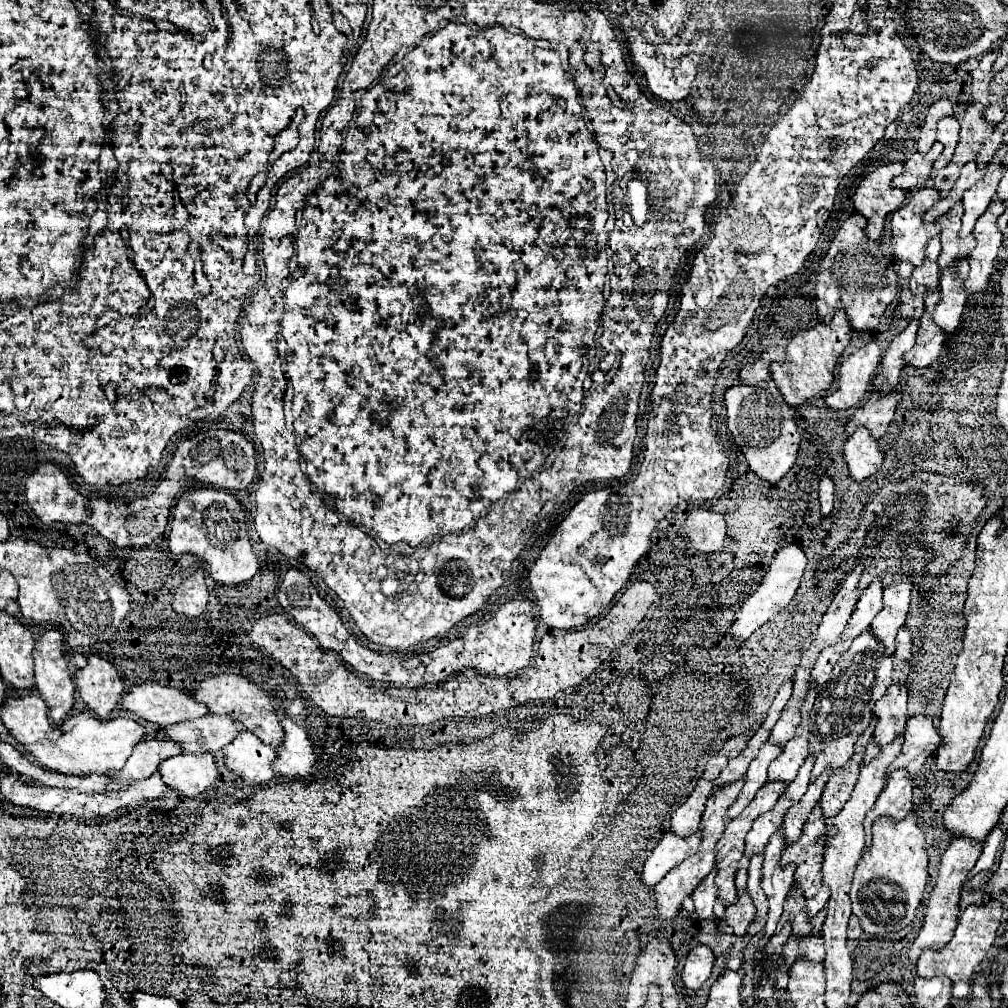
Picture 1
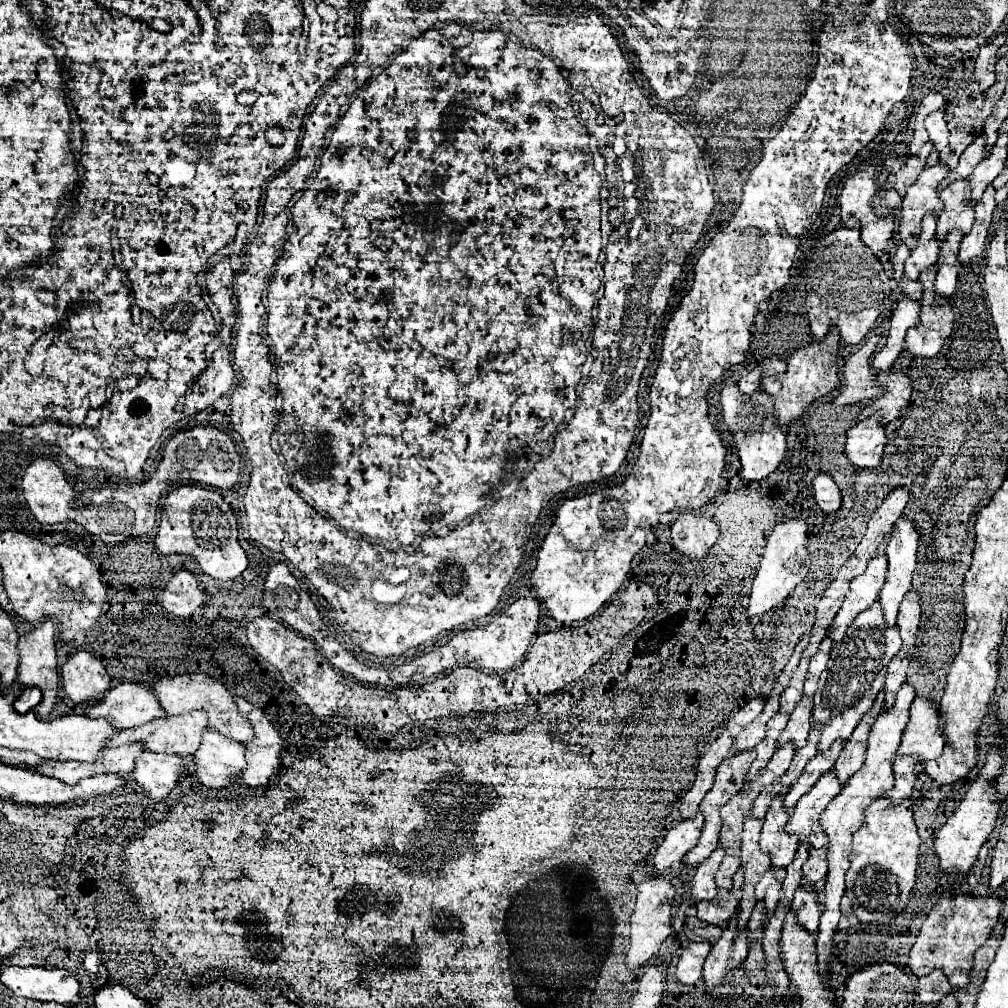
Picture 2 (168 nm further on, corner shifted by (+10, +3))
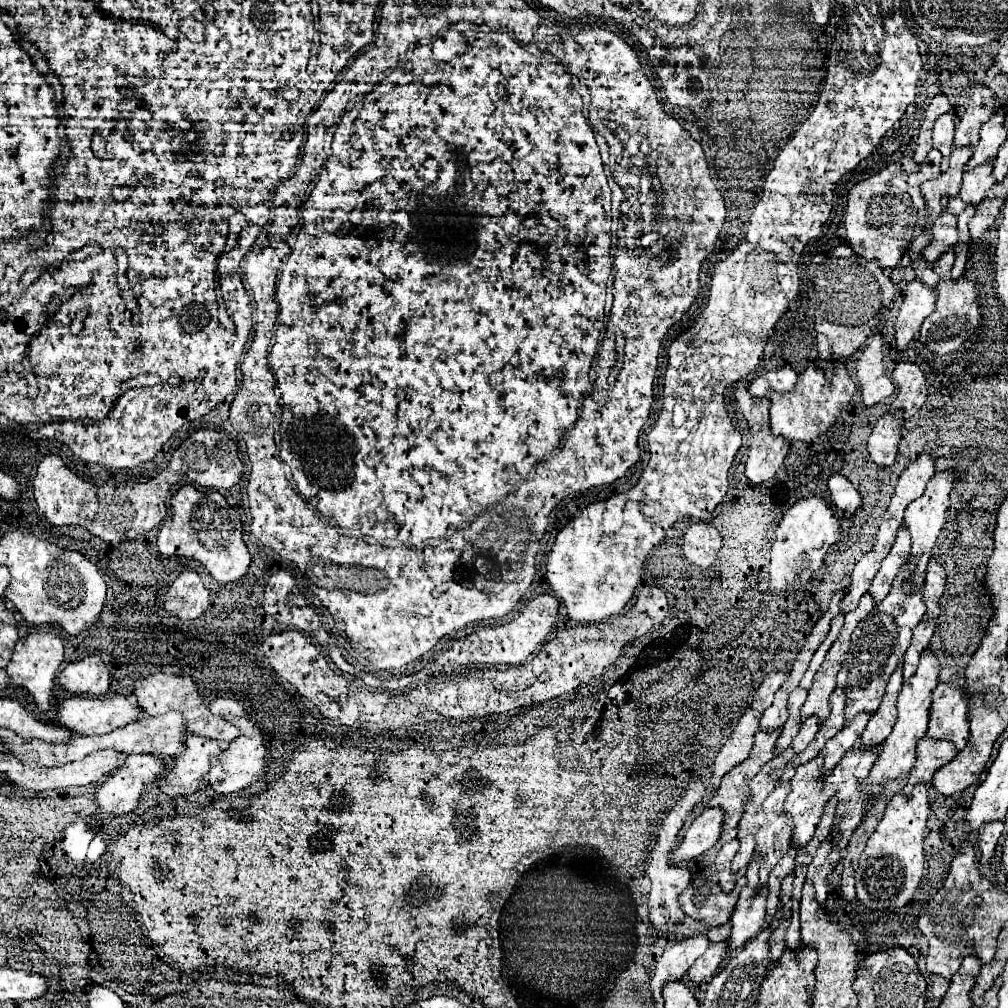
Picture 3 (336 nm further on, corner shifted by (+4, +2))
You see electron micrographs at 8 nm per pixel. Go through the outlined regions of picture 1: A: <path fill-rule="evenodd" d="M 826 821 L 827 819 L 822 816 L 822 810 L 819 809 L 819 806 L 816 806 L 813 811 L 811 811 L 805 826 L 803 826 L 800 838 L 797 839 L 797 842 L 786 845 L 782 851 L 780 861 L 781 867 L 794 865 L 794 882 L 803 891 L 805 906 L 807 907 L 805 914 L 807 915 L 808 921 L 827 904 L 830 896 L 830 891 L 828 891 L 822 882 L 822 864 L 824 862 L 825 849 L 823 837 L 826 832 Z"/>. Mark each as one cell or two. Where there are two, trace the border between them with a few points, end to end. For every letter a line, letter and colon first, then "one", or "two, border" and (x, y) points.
A: one

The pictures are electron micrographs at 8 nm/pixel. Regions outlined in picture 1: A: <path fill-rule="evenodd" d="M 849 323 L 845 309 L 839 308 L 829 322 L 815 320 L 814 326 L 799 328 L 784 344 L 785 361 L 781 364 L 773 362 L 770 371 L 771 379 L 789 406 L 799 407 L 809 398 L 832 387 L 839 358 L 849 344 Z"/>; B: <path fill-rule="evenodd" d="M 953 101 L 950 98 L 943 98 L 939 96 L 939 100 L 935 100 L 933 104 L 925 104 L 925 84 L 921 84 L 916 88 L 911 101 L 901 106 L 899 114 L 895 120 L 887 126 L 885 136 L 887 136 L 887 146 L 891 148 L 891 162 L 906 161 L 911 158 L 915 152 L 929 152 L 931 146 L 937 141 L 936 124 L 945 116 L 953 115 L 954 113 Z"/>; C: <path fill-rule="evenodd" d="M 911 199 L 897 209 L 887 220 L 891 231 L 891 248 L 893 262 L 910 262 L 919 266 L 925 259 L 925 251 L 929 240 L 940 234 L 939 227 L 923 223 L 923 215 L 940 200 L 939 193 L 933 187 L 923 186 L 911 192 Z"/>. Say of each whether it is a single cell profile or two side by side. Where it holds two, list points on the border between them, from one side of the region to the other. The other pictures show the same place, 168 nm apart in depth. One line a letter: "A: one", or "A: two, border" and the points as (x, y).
A: one
B: one
C: one

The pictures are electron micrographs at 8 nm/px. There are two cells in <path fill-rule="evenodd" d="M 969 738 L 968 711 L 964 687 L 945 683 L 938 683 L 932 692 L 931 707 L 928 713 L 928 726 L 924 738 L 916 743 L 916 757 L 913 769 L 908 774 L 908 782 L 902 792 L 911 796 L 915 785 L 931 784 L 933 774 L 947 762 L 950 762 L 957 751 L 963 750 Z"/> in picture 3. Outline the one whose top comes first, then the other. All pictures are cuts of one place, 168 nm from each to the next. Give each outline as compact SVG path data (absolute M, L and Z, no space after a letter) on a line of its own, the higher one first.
M937 684L932 692L924 737L951 743L957 751L965 748L969 738L969 723L964 687Z
M920 738L916 743L916 757L913 769L908 774L908 782L902 792L911 796L915 785L923 783L931 784L933 774L947 762L950 762L957 754L957 749L939 739Z

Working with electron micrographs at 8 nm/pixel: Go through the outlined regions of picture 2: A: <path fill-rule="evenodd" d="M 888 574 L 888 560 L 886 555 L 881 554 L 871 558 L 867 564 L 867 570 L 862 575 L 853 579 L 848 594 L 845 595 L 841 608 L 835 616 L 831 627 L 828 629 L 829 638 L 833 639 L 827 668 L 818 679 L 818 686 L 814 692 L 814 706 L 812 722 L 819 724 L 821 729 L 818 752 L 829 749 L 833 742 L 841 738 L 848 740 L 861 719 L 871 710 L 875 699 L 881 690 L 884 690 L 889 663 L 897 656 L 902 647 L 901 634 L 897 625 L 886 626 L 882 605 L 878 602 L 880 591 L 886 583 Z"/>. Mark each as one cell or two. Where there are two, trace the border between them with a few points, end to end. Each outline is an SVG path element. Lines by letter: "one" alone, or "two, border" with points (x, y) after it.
A: two, border (877, 602), (875, 601), (867, 606), (848, 625), (843, 637), (839, 641), (834, 642)

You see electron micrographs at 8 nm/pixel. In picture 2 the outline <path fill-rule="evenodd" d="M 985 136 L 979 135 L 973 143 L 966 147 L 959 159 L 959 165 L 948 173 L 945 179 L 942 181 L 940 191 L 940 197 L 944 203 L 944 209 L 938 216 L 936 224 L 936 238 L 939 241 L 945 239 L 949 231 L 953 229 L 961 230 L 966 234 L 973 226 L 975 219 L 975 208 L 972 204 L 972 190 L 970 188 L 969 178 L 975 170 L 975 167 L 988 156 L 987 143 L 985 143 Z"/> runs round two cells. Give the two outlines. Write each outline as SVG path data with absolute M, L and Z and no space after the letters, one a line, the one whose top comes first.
M979 135L973 143L966 147L959 159L959 165L948 173L942 181L941 187L949 185L953 181L970 178L975 167L988 156L987 143L985 136Z
M969 178L953 181L939 190L944 209L938 216L936 238L939 241L945 239L953 229L961 230L966 234L975 219Z

